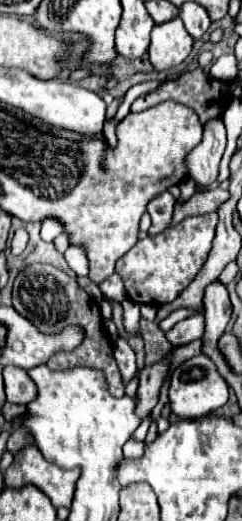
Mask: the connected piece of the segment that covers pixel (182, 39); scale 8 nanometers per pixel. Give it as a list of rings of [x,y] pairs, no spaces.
[[[175,17],[167,23],[155,25],[151,31],[149,59],[157,71],[175,67],[187,59],[193,47],[193,37],[187,33],[181,17]]]

